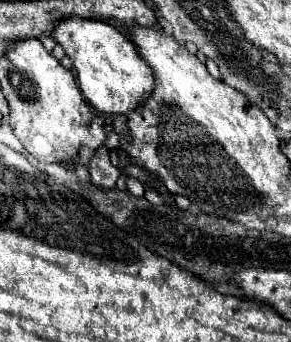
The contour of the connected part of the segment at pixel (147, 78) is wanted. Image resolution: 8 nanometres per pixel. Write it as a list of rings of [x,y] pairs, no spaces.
[[[68,17],[58,19],[52,29],[52,39],[62,45],[66,55],[70,57],[76,73],[76,83],[84,95],[84,99],[100,113],[126,115],[136,107],[144,105],[146,97],[154,89],[154,77],[150,67],[146,67],[144,59],[134,49],[134,43],[122,35],[116,27],[100,23],[98,19],[82,19]]]

